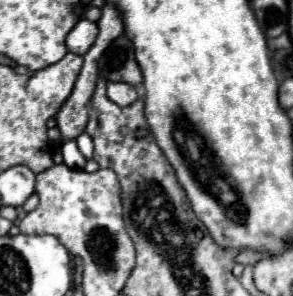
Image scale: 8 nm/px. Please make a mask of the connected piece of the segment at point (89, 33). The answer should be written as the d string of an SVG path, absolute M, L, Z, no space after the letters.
M82 18L82 20L70 30L70 34L68 34L68 38L66 38L66 46L68 46L68 50L70 50L72 54L84 56L84 54L90 50L90 46L94 44L96 36L98 36L98 26L96 26L94 22Z

